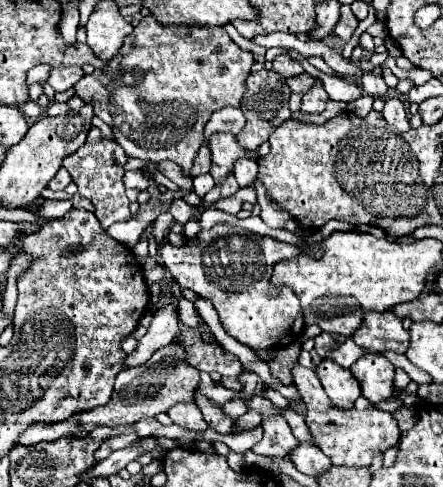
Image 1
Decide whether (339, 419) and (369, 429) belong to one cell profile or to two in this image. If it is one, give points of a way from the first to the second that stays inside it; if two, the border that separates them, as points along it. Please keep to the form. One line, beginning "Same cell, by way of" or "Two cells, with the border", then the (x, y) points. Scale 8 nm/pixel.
Same cell, by way of (354, 423)

